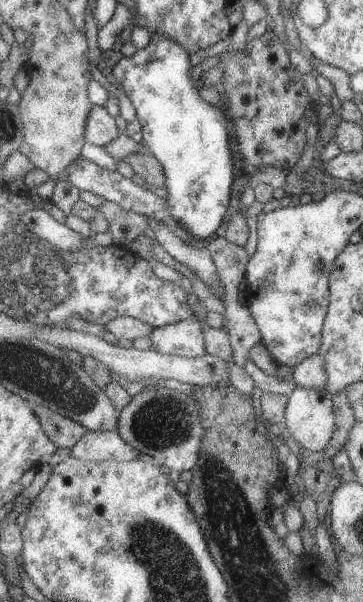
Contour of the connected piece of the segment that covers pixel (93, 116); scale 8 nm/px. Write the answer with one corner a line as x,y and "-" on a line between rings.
94,105
88,112
85,125
85,139
94,145
104,147
122,133
105,106

